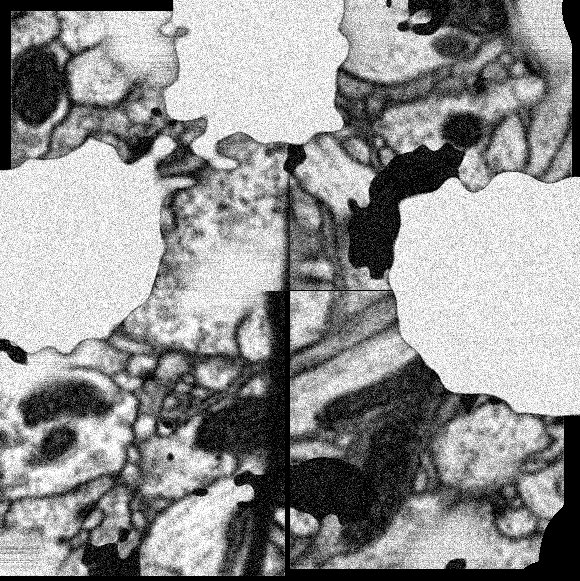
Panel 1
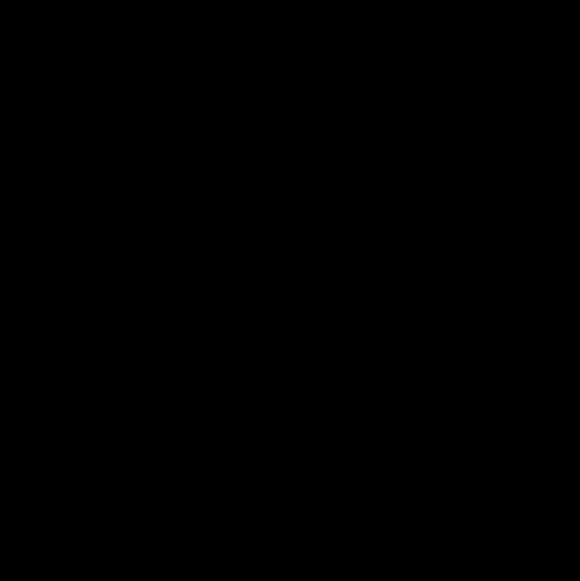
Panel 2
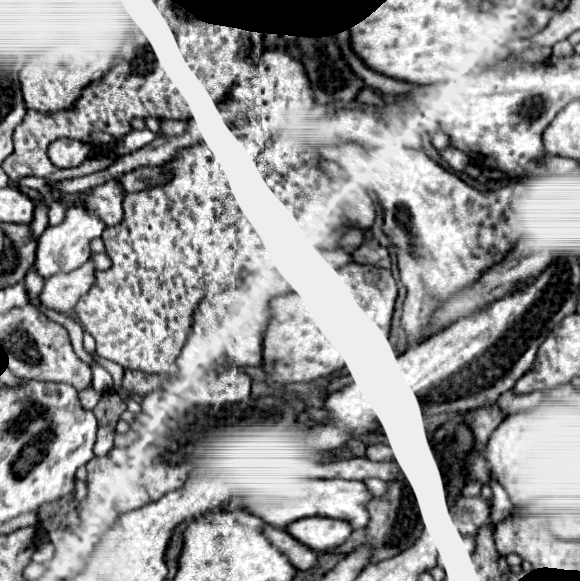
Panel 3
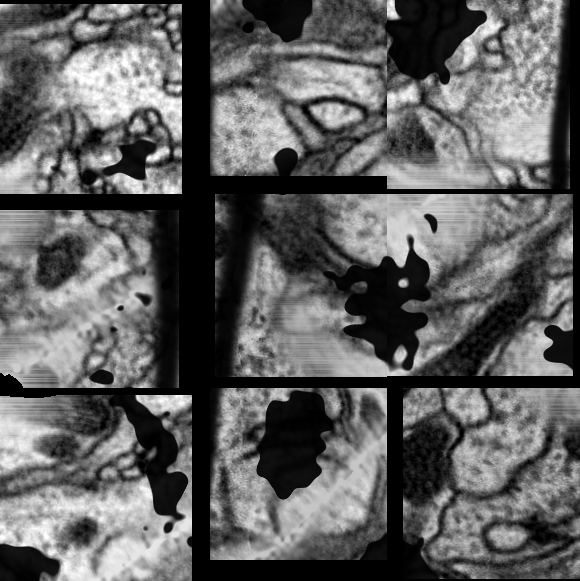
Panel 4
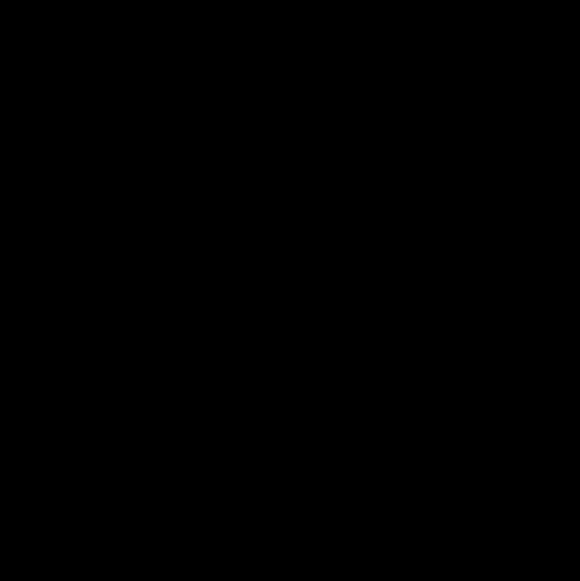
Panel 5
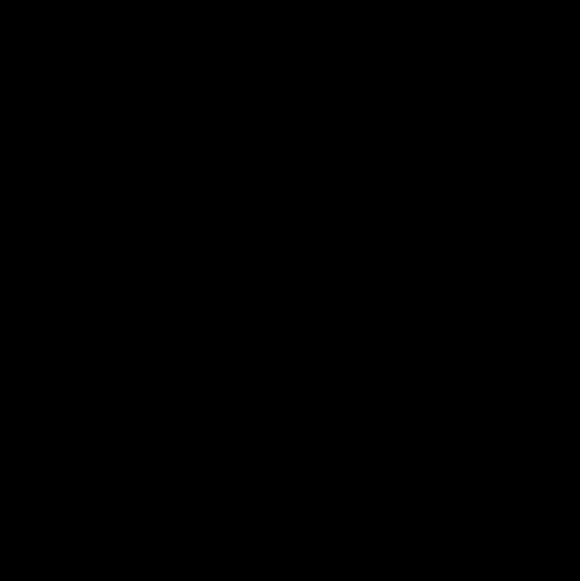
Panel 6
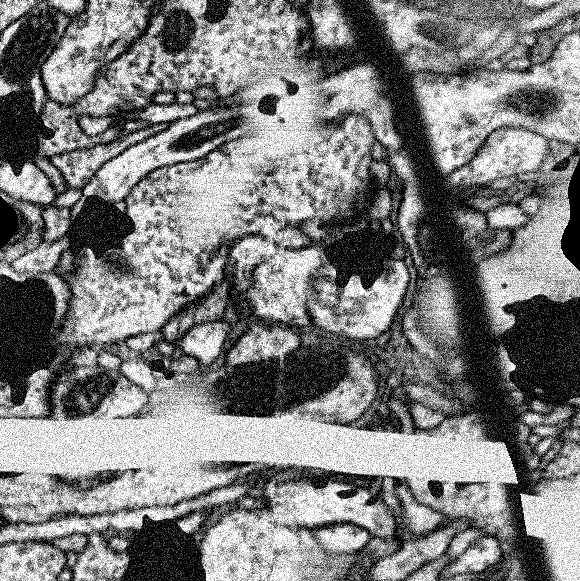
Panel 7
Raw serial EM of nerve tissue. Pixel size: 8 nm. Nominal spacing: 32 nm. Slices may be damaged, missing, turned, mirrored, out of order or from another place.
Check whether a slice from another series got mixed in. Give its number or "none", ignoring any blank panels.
none

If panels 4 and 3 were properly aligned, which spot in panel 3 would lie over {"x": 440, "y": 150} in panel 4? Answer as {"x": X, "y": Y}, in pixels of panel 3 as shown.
{"x": 44, "y": 349}

